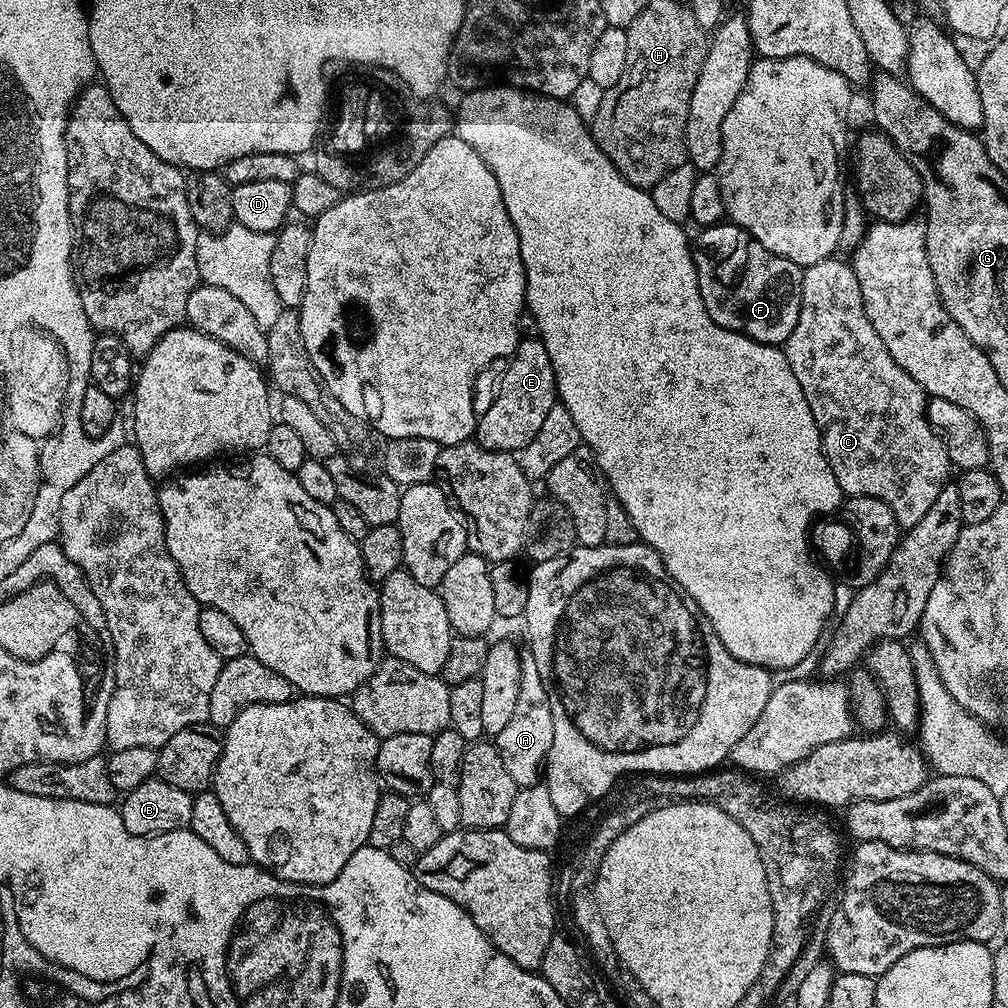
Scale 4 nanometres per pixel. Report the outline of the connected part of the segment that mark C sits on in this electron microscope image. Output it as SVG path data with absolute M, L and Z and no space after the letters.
M829 258L804 268L802 306L798 314L798 326L794 326L794 334L790 334L788 343L783 345L784 353L790 362L790 370L794 370L794 378L798 378L798 386L802 386L802 394L806 394L806 402L814 414L814 422L820 427L820 444L824 448L824 457L830 470L834 470L834 478L838 478L841 493L848 498L869 496L886 502L886 506L890 506L890 510L894 510L894 518L900 523L901 529L907 530L913 528L918 522L922 522L926 510L930 510L934 498L938 498L938 490L942 490L942 486L949 483L948 451L943 440L928 424L929 397L924 388L918 386L918 382L914 382L914 378L910 378L910 374L906 374L906 370L902 370L902 366L898 366L898 362L894 362L894 358L890 358L890 350L886 350L882 338L878 338L878 330L874 330L874 326L866 318L862 306L862 294L858 290L858 278L854 274L851 263L844 261L843 264L842 261L836 259Z

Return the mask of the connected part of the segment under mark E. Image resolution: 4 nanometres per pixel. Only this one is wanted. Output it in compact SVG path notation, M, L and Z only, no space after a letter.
M538 338L521 339L507 361L498 398L490 410L476 421L474 439L486 450L519 453L534 439L534 434L538 434L550 406L557 402L556 375L554 366L550 366L550 354L546 354L546 346Z

